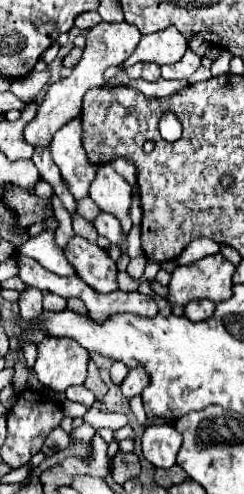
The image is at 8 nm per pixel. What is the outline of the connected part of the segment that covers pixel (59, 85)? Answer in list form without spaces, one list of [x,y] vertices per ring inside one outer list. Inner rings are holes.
[[[98,23],[96,27],[92,27],[86,35],[86,47],[84,47],[84,53],[82,53],[82,59],[80,63],[74,67],[72,75],[66,77],[66,79],[60,79],[56,83],[52,83],[44,95],[44,101],[40,103],[38,107],[38,113],[36,117],[26,125],[24,129],[24,139],[34,145],[34,147],[44,147],[44,145],[50,145],[54,133],[66,125],[70,119],[78,117],[80,115],[80,109],[82,109],[82,97],[88,89],[94,89],[94,87],[102,87],[104,85],[104,77],[102,73],[108,69],[108,67],[116,67],[116,65],[122,65],[132,53],[134,49],[138,47],[138,41],[140,41],[140,33],[138,29],[134,29],[134,25],[130,23]]]

